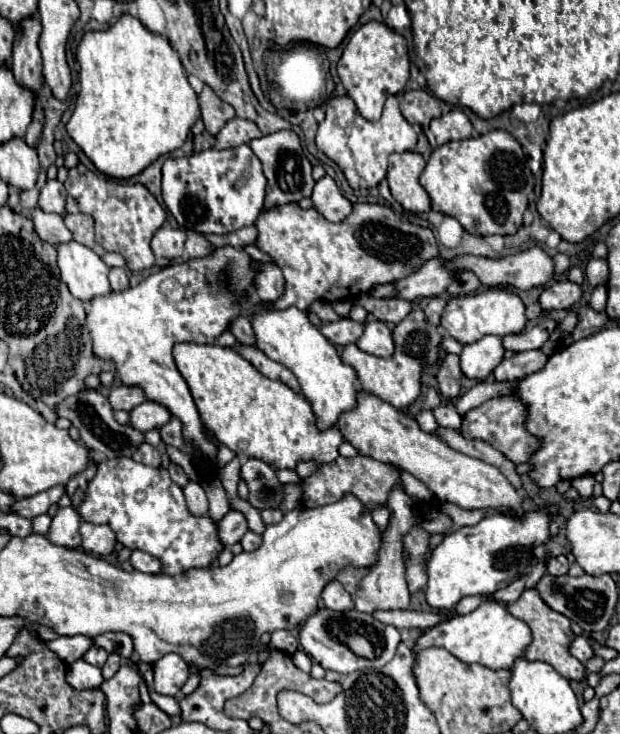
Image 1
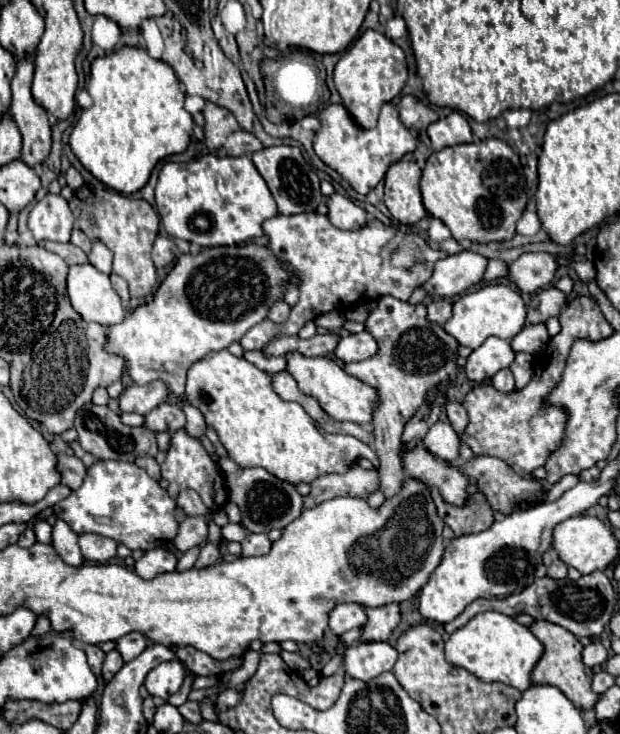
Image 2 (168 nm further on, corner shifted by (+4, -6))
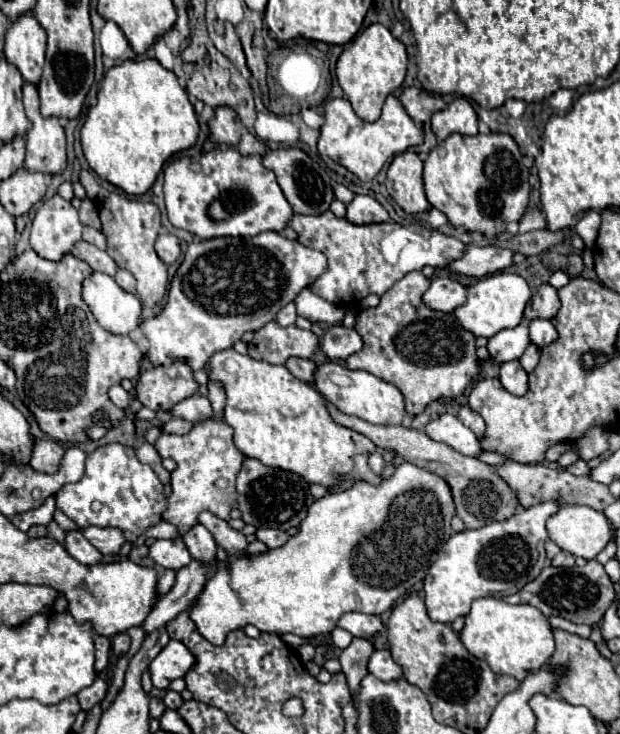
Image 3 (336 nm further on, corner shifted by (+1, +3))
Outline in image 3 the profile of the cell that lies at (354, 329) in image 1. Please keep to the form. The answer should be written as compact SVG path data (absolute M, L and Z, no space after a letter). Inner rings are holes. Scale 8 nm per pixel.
M269 322L249 342L249 356L269 364L283 364L289 356L311 358L317 348L319 336L313 330L301 330L297 326L283 328L277 322Z

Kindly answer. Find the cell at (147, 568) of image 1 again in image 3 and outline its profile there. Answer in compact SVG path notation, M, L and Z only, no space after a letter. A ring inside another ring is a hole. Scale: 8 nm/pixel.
M177 538L177 540L155 540L155 544L149 548L149 558L163 568L179 570L185 564L189 564L191 554L185 548L185 544L181 544L181 538Z

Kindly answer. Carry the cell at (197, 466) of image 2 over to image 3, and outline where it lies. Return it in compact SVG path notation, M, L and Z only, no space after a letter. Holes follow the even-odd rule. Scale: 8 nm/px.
M223 420L197 422L193 430L183 436L161 434L155 442L155 448L163 458L169 456L177 464L177 468L171 472L173 492L169 496L169 506L165 510L163 520L177 526L181 534L185 534L185 528L197 524L197 516L201 510L211 510L219 518L229 520L231 508L237 506L235 476L245 456L235 448L233 430Z

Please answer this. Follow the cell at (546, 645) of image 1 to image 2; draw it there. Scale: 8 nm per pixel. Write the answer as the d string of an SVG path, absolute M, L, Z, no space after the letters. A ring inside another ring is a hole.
M536 621L530 631L544 643L546 651L542 655L542 659L538 661L538 665L534 667L532 671L532 683L534 685L554 685L558 687L578 709L594 709L594 705L598 703L600 695L592 691L592 669L586 667L582 663L582 645L580 641L568 631L568 629L562 629L560 625L554 625L554 623L546 623L546 621Z

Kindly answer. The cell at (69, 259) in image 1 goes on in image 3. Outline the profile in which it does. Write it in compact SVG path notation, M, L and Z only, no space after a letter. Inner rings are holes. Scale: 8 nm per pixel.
M91 272L83 284L81 284L81 298L83 302L91 308L95 320L109 332L113 334L129 334L131 330L137 328L139 318L141 318L141 300L135 294L125 292L117 282L103 274L103 272Z

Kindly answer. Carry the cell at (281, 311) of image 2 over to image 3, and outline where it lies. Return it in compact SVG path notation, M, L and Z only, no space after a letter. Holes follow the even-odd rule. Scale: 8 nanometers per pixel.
M289 302L285 308L281 308L275 320L277 320L277 324L279 324L279 326L291 326L291 324L295 324L295 320L297 320L295 304L293 304L293 302Z

